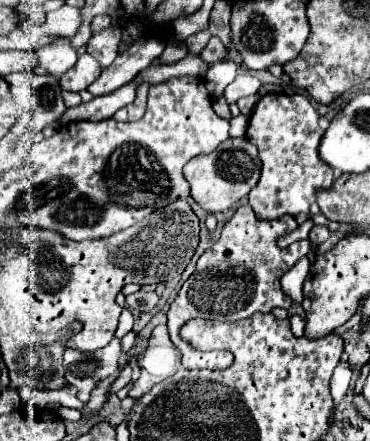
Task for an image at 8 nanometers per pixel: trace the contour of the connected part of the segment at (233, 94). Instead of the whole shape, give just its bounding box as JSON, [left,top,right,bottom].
[223,75,261,105]

